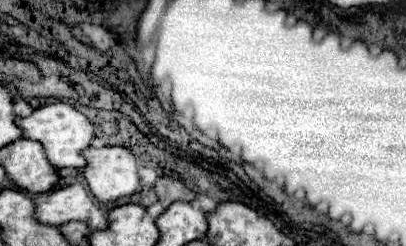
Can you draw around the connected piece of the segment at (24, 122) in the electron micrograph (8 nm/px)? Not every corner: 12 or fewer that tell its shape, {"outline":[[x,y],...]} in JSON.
{"outline":[[62,101],[16,119],[58,169],[86,167],[96,127]]}

